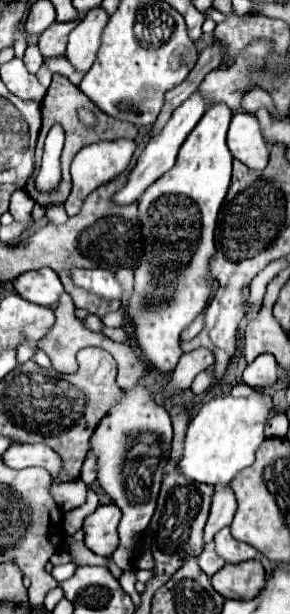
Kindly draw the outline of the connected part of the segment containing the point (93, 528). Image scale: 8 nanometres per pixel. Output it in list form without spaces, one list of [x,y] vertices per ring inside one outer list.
[[[116,504],[98,506],[94,514],[84,520],[84,544],[98,556],[112,556],[118,546],[116,526],[120,522],[120,508]]]

